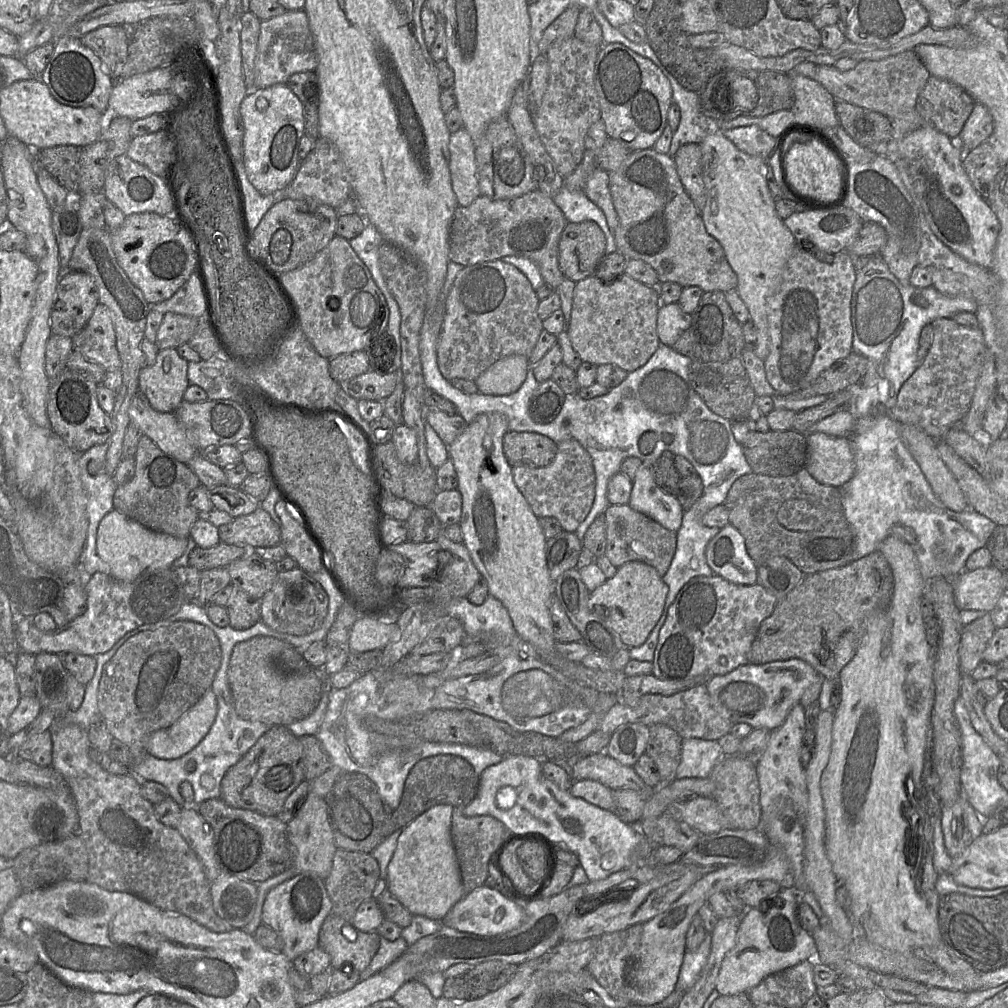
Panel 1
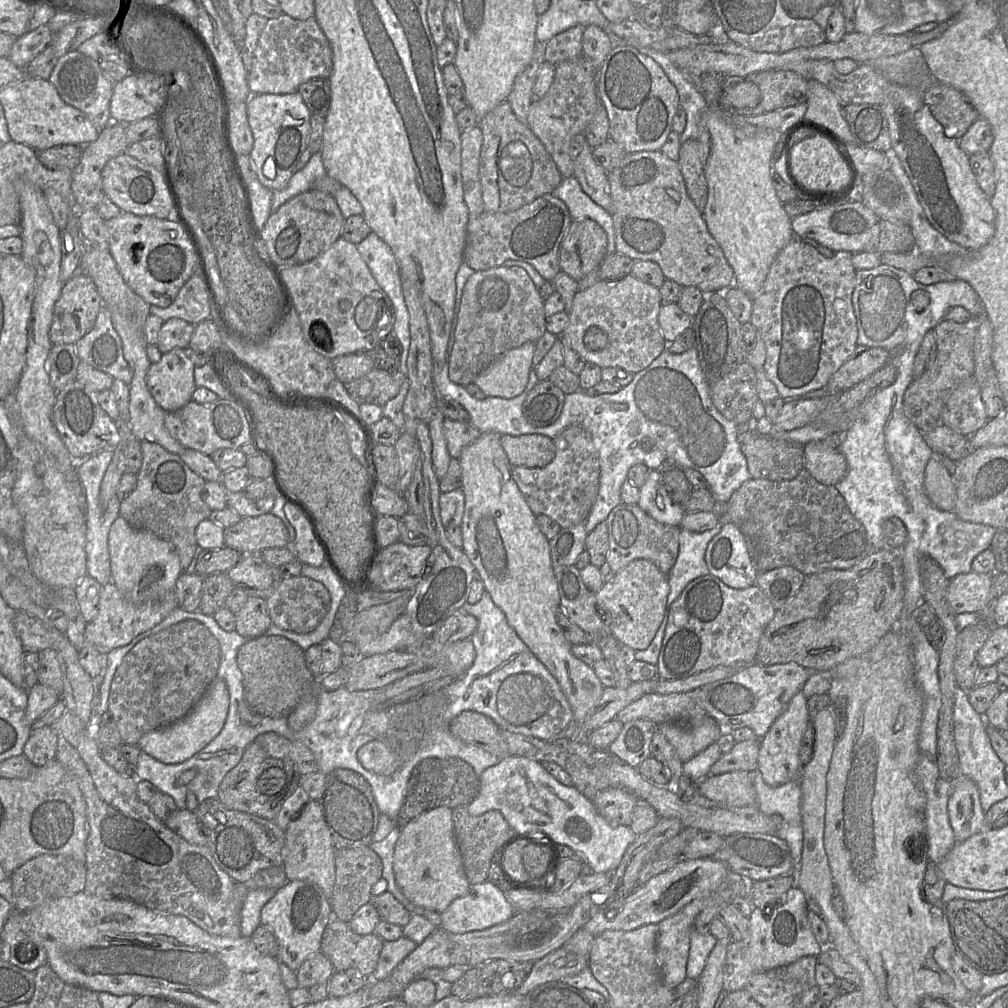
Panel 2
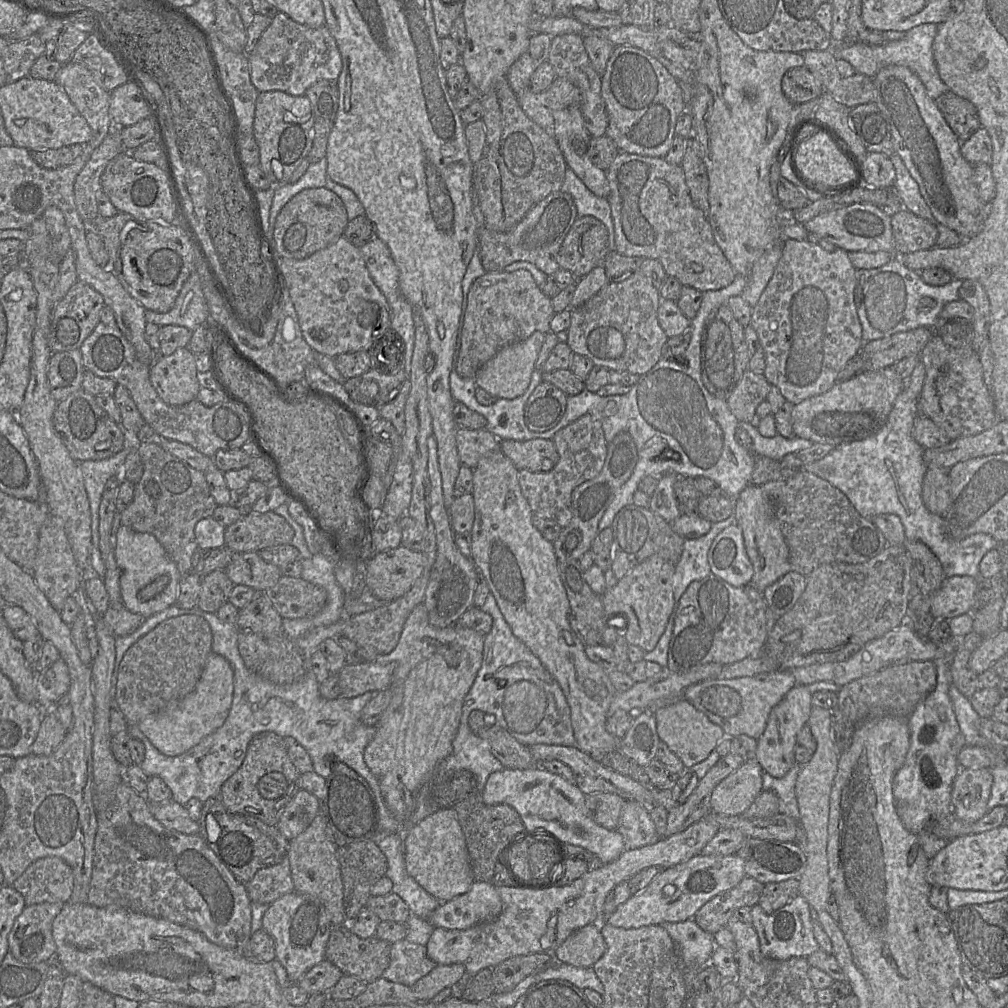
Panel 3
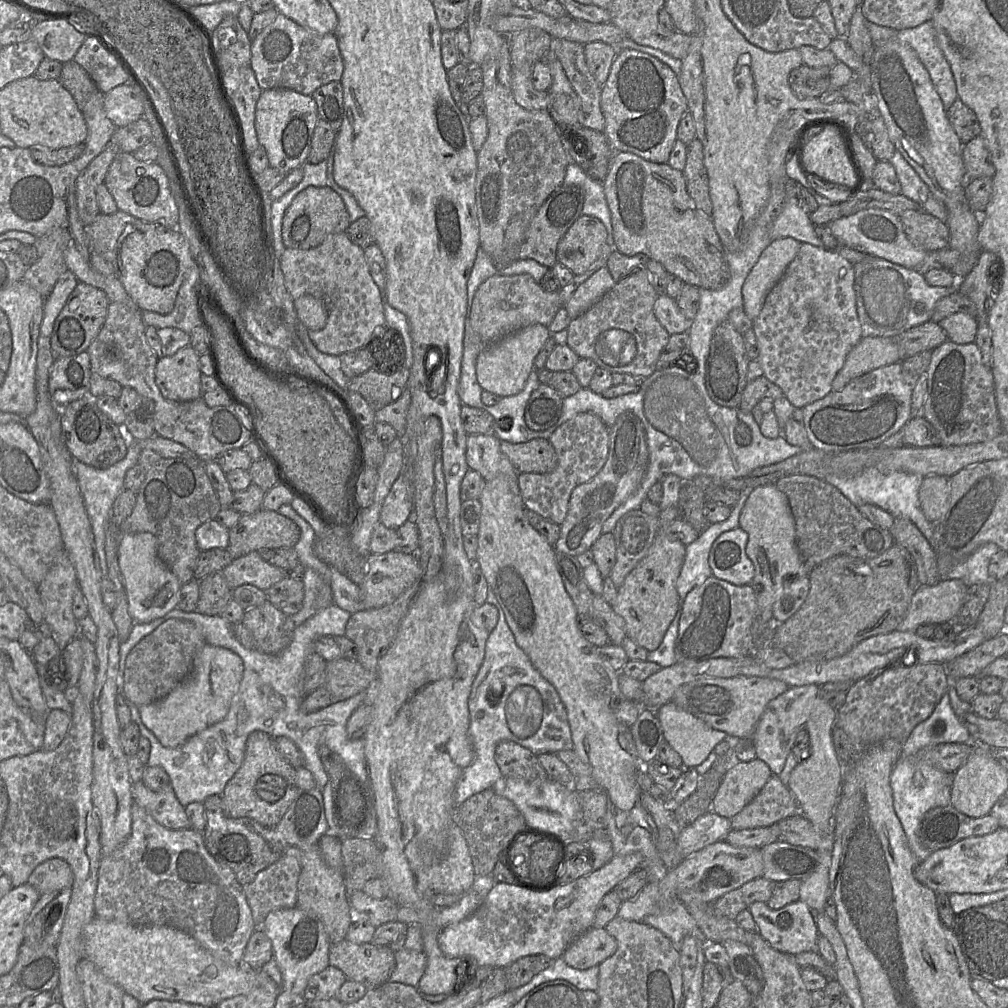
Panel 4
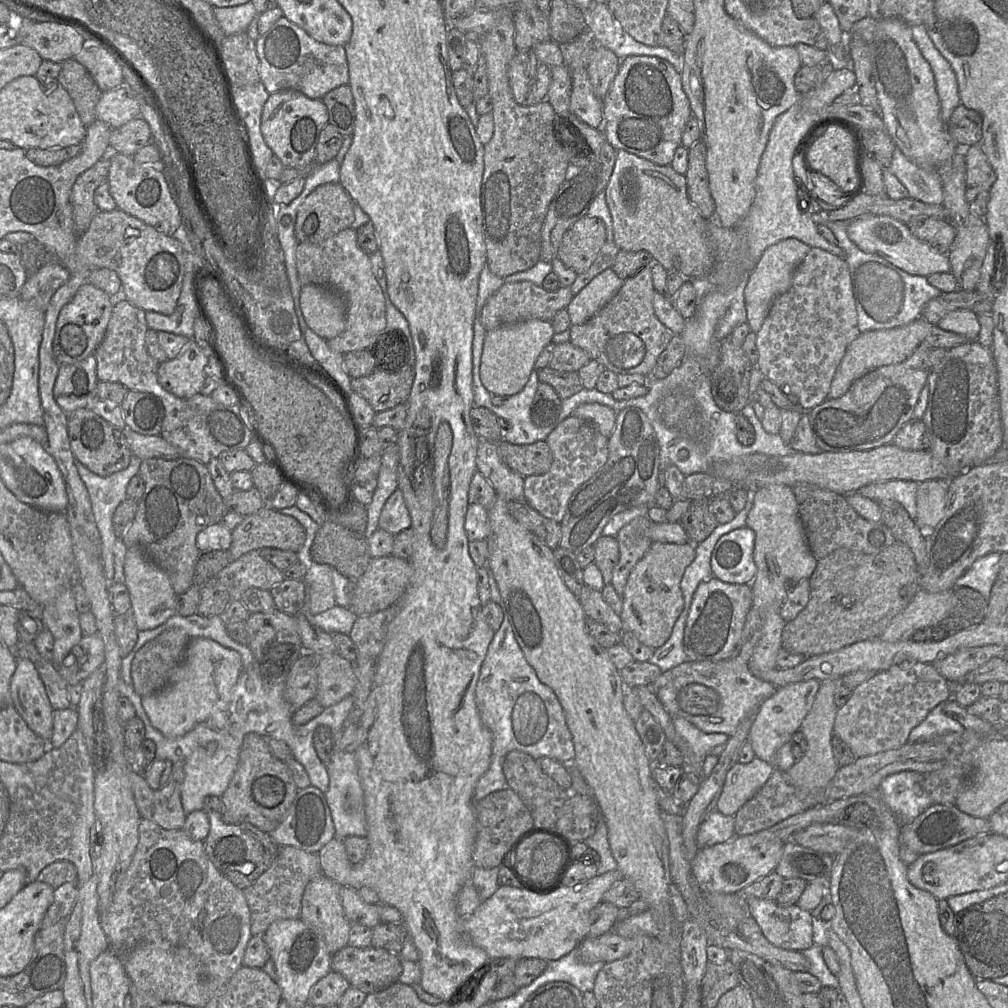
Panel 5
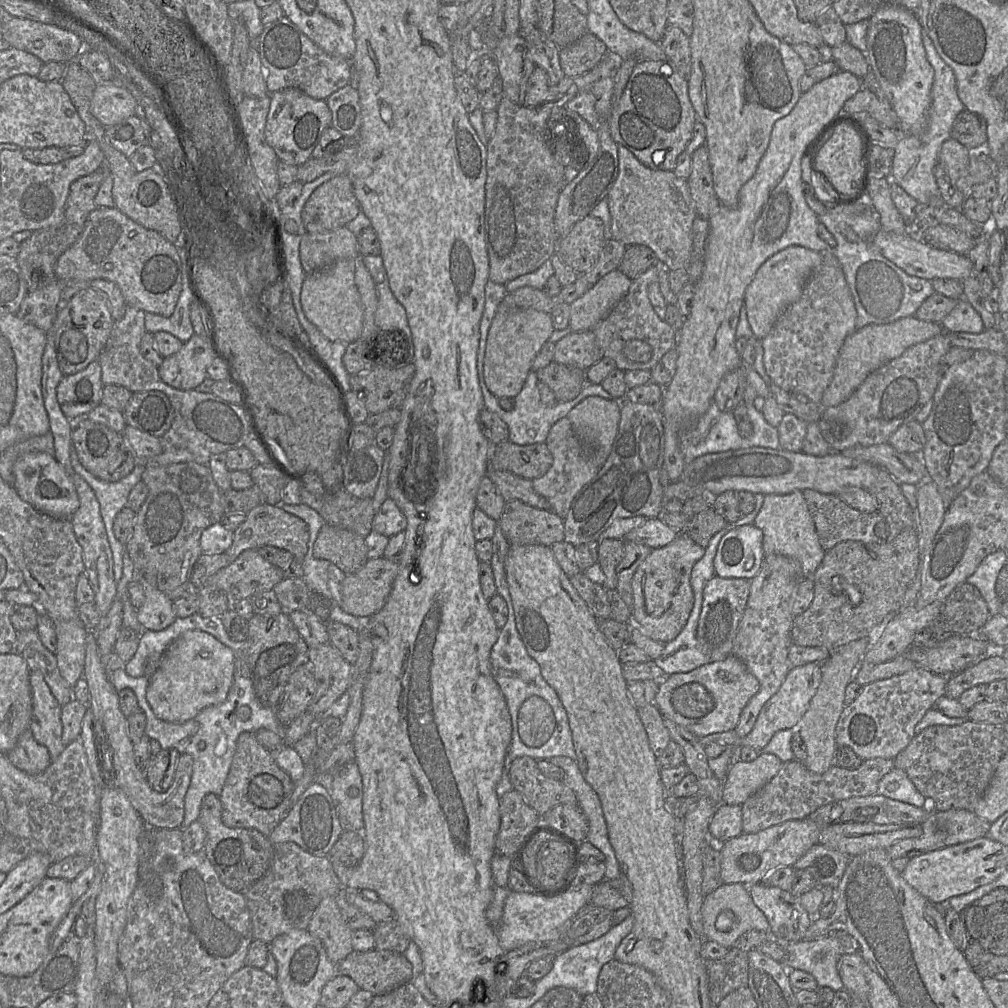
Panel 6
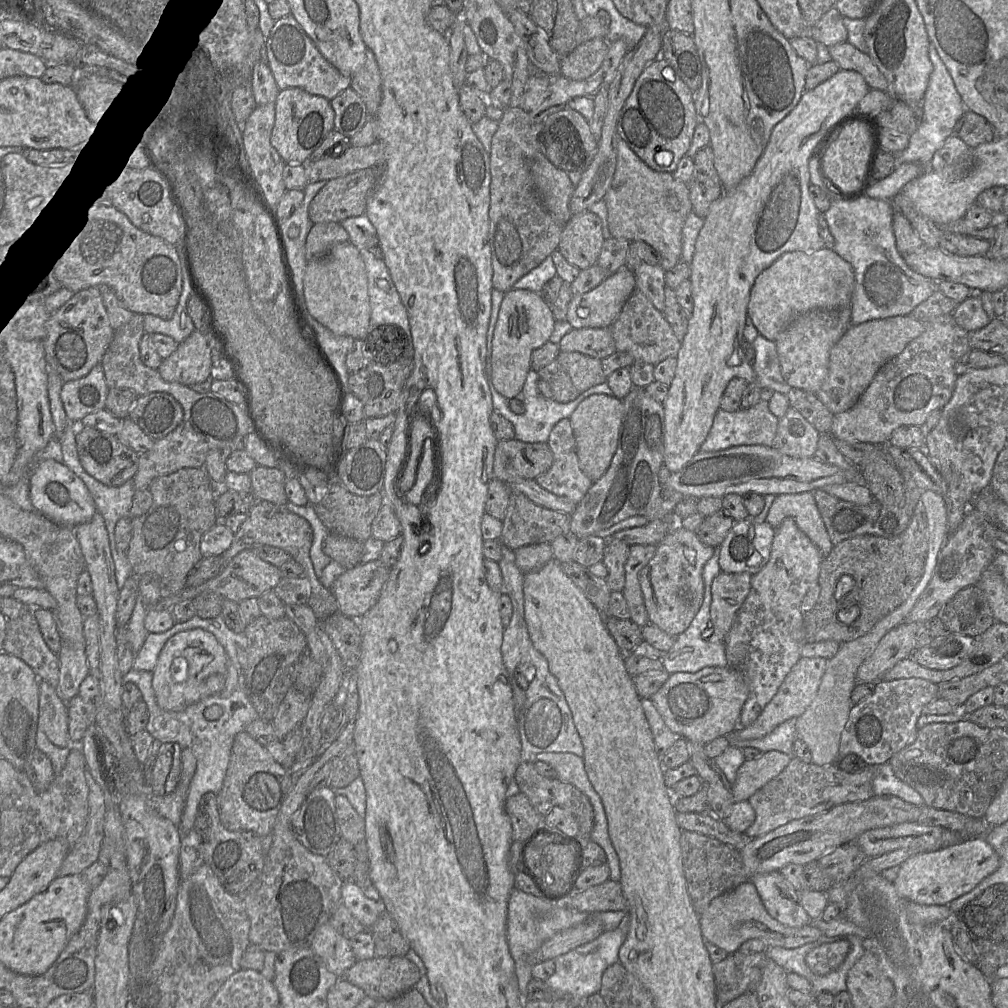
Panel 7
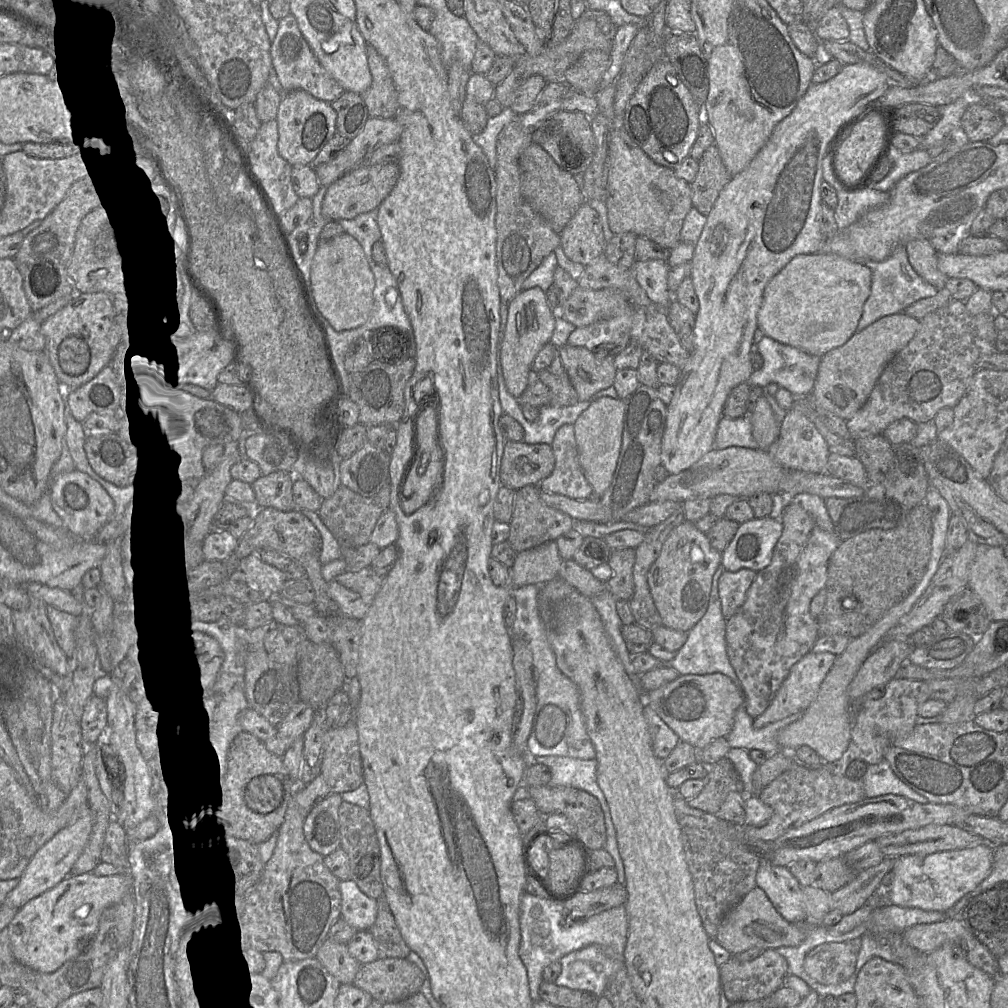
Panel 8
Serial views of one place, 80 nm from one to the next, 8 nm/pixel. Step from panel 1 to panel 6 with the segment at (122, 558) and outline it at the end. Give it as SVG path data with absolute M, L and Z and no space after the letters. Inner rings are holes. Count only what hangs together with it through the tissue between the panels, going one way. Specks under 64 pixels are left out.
M136 573L136 579L144 589L145 600L138 608L137 618L143 630L161 631L176 619L173 601L157 587Z

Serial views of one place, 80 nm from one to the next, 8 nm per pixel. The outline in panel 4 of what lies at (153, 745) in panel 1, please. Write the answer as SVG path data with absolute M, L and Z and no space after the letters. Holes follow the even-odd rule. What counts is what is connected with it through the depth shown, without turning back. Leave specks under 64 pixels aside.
M205 643L196 654L189 675L176 688L164 698L139 707L143 724L164 747L182 745L189 737L226 716L243 669L240 656L226 648Z

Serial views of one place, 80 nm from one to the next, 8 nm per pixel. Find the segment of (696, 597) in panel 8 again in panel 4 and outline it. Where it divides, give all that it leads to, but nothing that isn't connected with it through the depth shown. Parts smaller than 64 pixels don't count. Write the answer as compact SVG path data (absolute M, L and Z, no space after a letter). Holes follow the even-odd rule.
M662 526L647 555L625 577L617 589L617 596L611 604L612 610L623 620L626 637L632 639L648 652L661 644L667 629L676 616L679 596L676 588L686 554L686 545L667 537Z

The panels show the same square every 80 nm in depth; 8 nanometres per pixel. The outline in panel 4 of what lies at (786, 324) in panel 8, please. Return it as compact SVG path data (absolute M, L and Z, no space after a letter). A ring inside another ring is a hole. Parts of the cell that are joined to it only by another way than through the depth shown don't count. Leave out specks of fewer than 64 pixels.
M791 237L776 238L762 251L742 286L743 309L751 320L759 315L767 294L783 276L800 244Z

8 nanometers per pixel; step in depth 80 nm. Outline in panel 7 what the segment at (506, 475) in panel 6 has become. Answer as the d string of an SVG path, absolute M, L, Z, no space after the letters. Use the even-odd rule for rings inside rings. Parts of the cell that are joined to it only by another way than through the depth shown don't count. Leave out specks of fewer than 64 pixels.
M517 480L508 484L508 487L511 492L522 493L541 507L563 512L569 516L577 505L565 497L559 497L546 491L535 480Z

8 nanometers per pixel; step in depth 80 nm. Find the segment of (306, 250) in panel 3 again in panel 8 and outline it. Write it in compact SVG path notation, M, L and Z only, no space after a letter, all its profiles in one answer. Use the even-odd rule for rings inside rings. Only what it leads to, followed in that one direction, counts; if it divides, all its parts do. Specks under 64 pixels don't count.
M397 162L363 164L349 171L326 188L321 211L328 220L353 219L356 216L377 209L395 186L399 177Z

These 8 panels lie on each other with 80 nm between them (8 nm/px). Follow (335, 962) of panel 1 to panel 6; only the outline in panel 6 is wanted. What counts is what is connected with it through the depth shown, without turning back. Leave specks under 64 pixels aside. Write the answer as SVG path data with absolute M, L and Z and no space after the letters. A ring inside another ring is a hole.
M376 948L353 950L336 969L338 974L349 977L360 989L373 995L387 993L414 978L412 965L403 953Z

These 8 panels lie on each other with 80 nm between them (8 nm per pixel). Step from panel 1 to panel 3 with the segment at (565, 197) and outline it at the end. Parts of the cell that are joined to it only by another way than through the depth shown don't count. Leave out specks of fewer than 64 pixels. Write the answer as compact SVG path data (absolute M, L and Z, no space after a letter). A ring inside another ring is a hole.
M568 167L560 191L571 195L578 217L593 216L604 224L608 231L609 251L614 251L614 225L608 200L593 194Z

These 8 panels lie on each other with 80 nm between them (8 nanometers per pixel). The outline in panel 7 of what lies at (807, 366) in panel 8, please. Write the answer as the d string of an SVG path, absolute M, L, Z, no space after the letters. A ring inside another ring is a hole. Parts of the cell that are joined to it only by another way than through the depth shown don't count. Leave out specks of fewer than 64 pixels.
M759 334L752 342L752 346L756 352L756 362L753 365L756 381L753 385L761 389L769 388L785 395L796 389L788 385L782 376L774 341Z

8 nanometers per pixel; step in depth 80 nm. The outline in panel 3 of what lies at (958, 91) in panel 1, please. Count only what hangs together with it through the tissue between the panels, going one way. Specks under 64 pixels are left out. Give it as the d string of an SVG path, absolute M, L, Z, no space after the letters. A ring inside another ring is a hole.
M947 90L934 101L961 142L967 140L981 127L976 107L969 100L956 95L951 90Z

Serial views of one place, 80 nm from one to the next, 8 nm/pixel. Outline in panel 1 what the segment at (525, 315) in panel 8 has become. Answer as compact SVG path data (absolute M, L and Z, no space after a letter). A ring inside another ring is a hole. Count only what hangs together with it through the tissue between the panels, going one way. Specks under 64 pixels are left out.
M512 354L496 361L477 377L475 383L483 394L512 394L526 380L529 368L529 357Z

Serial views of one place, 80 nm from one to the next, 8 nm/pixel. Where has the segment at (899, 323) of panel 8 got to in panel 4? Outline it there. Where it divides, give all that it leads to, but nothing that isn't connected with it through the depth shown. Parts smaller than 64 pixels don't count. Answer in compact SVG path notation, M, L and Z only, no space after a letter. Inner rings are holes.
M893 337L862 338L848 353L843 367L832 382L832 391L840 391L851 380L899 361L899 347Z

